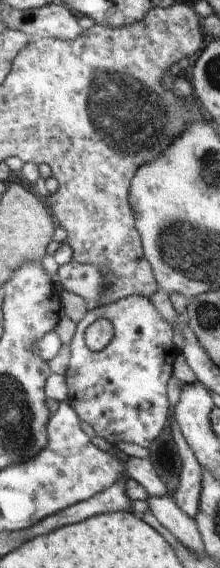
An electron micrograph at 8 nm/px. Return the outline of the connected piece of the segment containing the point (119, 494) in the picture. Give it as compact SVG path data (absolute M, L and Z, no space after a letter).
M127 473L123 474L122 480L117 485L111 486L109 490L103 490L101 494L95 494L93 498L78 502L77 505L71 505L57 514L43 517L43 520L39 521L37 525L19 531L19 536L24 541L33 540L37 536L47 536L47 534L55 532L57 528L83 522L83 520L95 515L117 511L131 513L131 500L125 494L125 480L127 478Z

